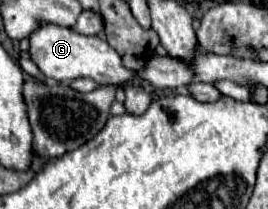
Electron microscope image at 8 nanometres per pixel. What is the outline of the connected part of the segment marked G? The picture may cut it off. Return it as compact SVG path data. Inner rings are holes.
M43 23L29 35L29 45L31 45L31 49L29 49L31 61L49 79L73 81L77 77L91 77L99 85L109 85L109 83L121 85L121 87L141 85L141 87L145 87L145 91L149 91L153 95L153 99L157 97L157 89L151 87L147 81L139 79L135 75L135 71L125 69L121 65L121 57L109 47L107 41L101 41L99 37L87 37L87 35L73 31L71 27L59 27L53 23Z

